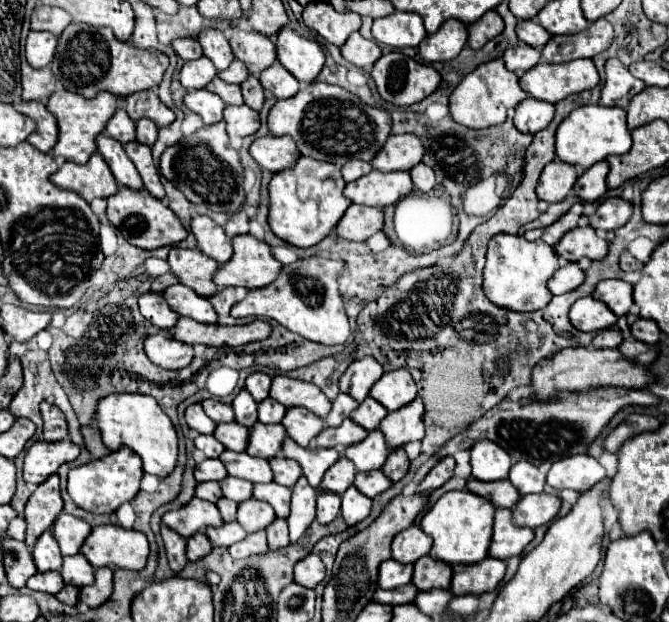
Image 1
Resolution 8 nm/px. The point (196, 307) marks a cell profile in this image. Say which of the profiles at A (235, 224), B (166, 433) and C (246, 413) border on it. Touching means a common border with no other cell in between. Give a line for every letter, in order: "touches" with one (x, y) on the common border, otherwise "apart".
A: apart
B: apart
C: apart

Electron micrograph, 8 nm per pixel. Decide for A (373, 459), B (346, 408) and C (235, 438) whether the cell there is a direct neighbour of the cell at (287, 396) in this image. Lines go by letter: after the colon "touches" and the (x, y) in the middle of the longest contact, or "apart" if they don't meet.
A: apart
B: touches (330, 410)
C: apart

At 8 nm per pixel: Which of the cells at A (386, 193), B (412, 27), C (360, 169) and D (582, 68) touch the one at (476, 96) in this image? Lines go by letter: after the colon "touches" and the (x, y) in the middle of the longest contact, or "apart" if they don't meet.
A: apart
B: apart
C: apart
D: touches (522, 88)

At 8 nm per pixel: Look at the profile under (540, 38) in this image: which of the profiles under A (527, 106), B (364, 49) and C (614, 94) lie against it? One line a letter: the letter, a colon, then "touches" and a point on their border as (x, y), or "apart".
A: apart
B: apart
C: apart

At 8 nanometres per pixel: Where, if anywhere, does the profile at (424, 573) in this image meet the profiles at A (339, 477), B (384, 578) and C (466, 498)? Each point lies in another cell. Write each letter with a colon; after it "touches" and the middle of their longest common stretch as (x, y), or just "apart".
A: apart
B: touches (412, 572)
C: touches (440, 560)

